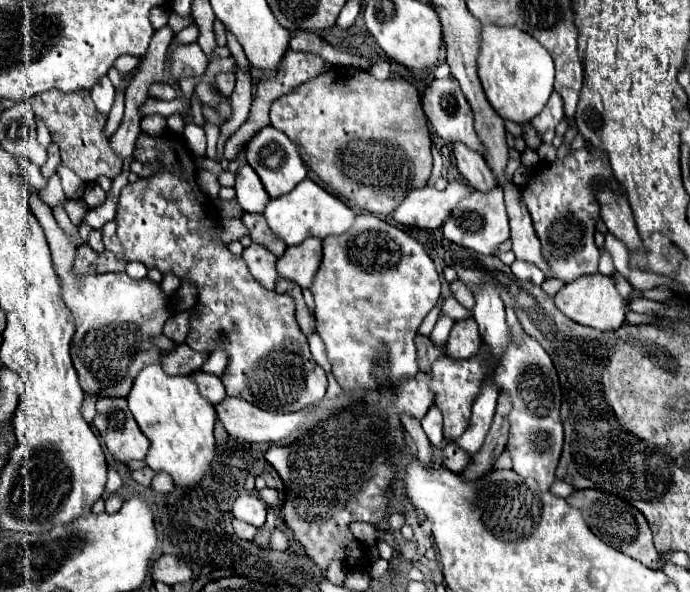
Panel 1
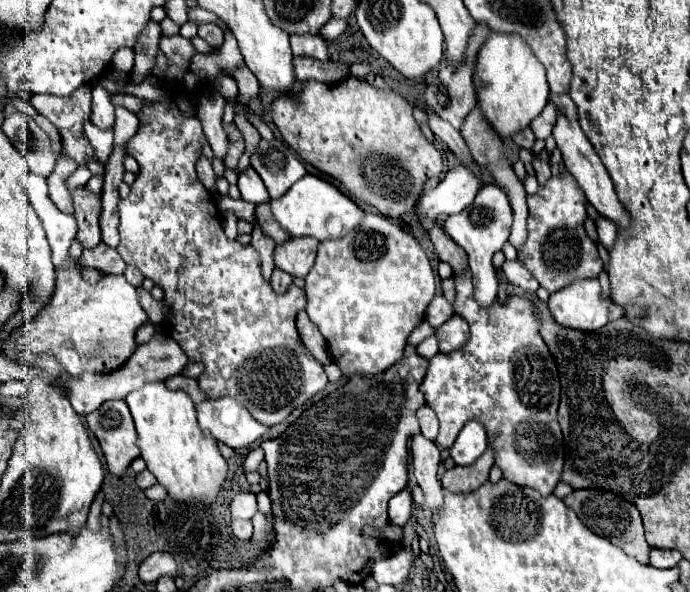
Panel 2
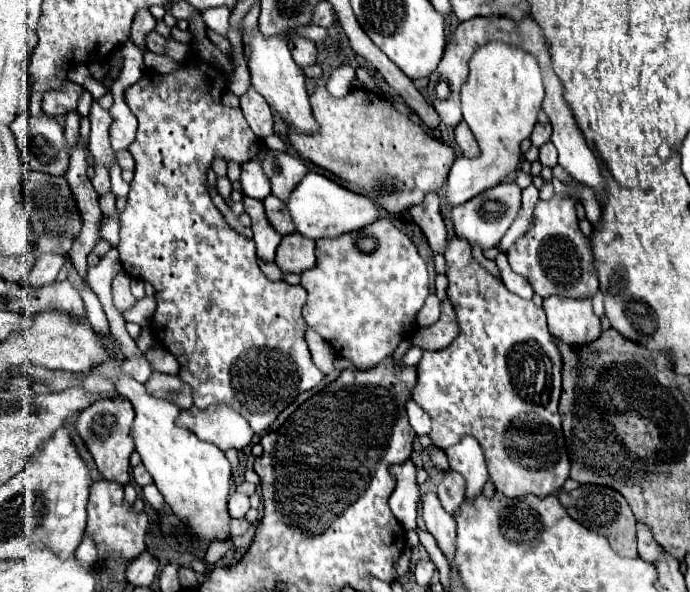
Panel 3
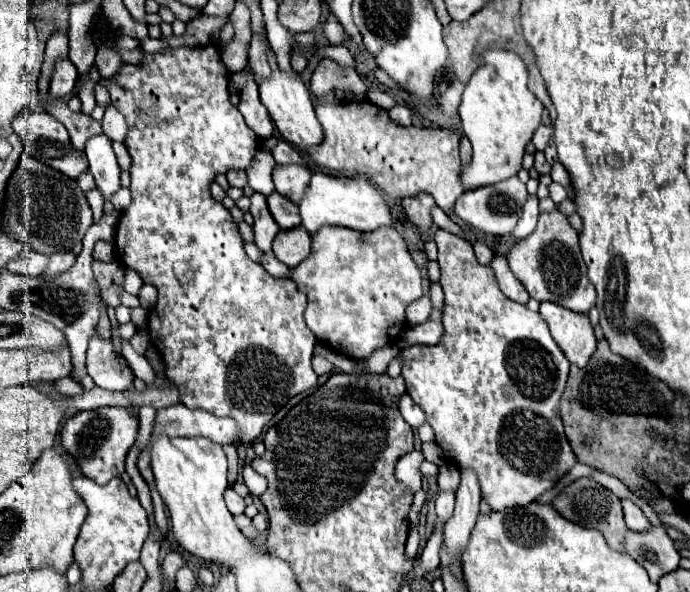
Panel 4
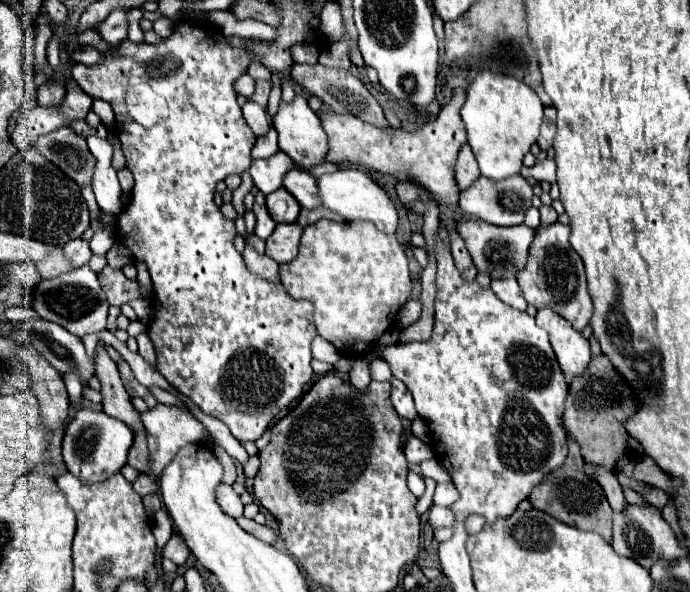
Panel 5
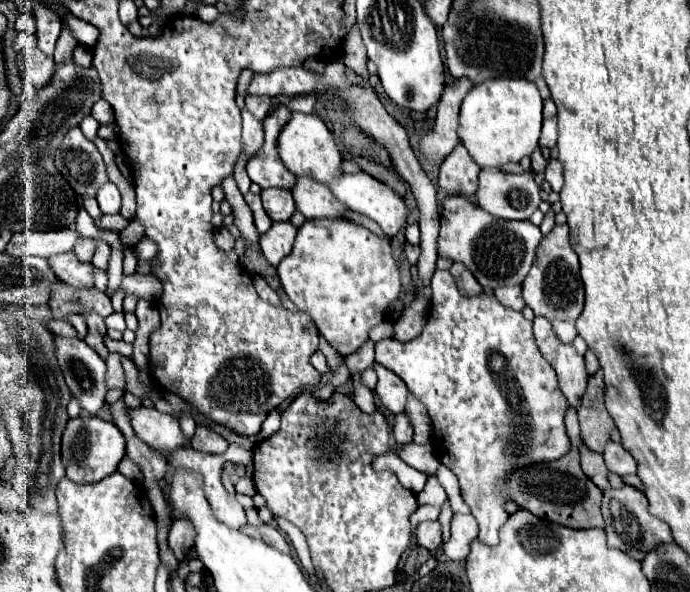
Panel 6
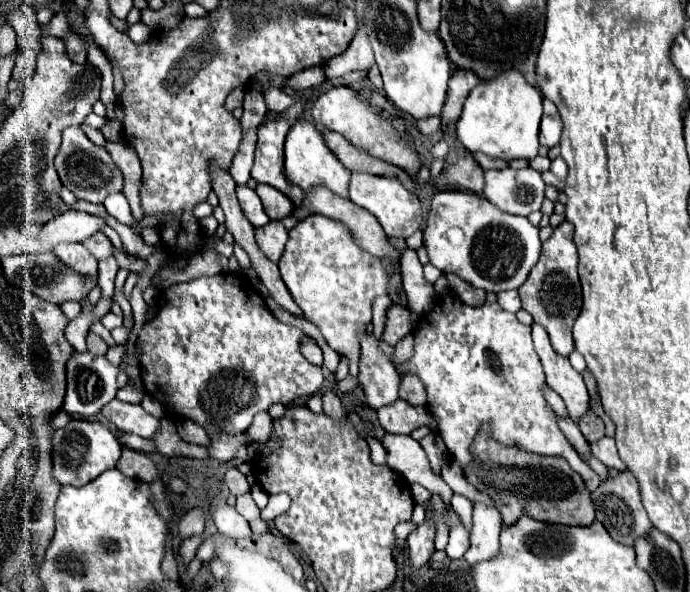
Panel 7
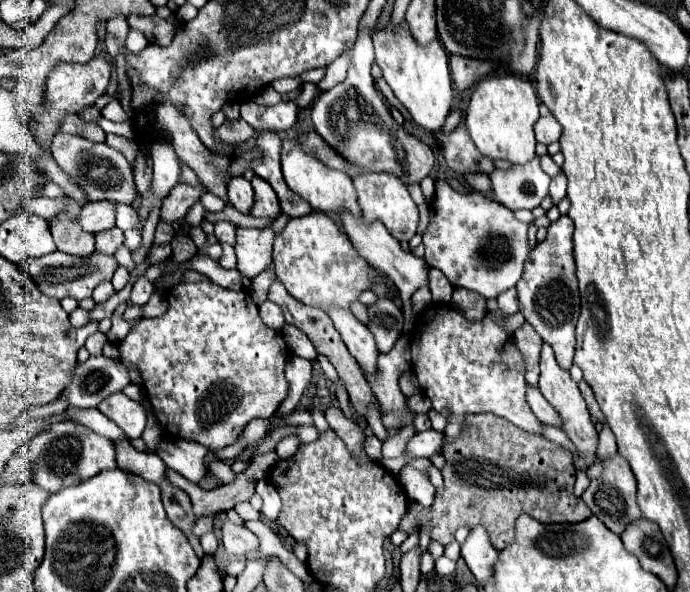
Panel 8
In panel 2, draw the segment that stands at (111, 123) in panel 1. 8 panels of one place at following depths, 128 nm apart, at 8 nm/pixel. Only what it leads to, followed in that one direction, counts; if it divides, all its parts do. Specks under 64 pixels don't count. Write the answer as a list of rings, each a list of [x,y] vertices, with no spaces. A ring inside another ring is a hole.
[[[86,122],[84,131],[90,144],[94,146],[94,152],[102,164],[108,160],[108,152],[112,152],[112,142],[114,142],[114,128],[96,128],[91,122]]]

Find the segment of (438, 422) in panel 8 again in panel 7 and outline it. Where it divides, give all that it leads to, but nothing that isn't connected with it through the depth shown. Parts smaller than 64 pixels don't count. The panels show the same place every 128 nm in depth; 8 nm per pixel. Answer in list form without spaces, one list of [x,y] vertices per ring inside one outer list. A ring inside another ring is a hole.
[[[408,334],[408,338],[404,338],[404,340],[400,340],[400,344],[396,344],[396,348],[394,348],[394,362],[396,364],[400,364],[412,356],[412,344],[414,344],[412,334]],[[396,400],[396,404],[378,410],[380,424],[390,434],[410,434],[414,428],[428,424],[437,429],[437,422],[425,407],[410,406],[406,400]]]

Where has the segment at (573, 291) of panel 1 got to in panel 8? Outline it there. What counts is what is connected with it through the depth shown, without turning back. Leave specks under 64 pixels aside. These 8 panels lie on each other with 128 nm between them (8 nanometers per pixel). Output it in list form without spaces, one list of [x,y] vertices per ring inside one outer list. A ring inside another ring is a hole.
[[[542,344],[542,354],[540,354],[540,392],[544,394],[544,398],[556,408],[556,412],[560,412],[560,418],[564,420],[564,434],[574,442],[574,446],[578,448],[578,452],[586,458],[582,460],[576,460],[574,464],[578,468],[588,468],[594,458],[596,458],[596,442],[598,442],[598,432],[590,420],[590,414],[588,414],[588,408],[586,408],[586,402],[578,390],[578,384],[570,378],[570,372],[560,368],[556,358],[554,358],[554,352],[548,344]]]

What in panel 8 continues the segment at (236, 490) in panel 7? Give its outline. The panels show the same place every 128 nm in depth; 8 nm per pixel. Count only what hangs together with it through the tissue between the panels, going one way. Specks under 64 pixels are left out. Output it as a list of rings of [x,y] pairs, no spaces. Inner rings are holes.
[[[214,462],[212,464],[212,474],[222,482],[222,484],[230,484],[230,482],[234,482],[236,478],[236,472],[232,472],[232,468],[228,466],[228,464],[224,464],[224,462]]]

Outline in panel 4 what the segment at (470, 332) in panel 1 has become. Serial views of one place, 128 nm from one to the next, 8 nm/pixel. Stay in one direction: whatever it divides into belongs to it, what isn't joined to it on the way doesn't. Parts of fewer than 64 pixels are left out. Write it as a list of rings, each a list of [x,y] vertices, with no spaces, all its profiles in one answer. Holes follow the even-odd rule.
[[[432,284],[430,288],[430,298],[432,298],[432,316],[424,324],[410,326],[404,336],[400,336],[398,346],[400,348],[410,348],[410,346],[432,346],[438,344],[438,340],[444,336],[444,324],[442,324],[442,310],[444,310],[444,296],[440,284]]]

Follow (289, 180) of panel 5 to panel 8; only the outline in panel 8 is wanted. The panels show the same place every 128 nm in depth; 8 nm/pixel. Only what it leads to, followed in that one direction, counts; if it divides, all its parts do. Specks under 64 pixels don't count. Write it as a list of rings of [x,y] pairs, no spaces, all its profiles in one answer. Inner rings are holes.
[[[344,210],[344,212],[340,212],[340,222],[342,222],[344,232],[346,232],[348,238],[352,240],[354,248],[360,252],[360,256],[362,256],[364,260],[368,260],[370,266],[374,266],[374,268],[382,270],[384,274],[388,274],[388,276],[392,278],[392,282],[398,286],[400,296],[402,296],[402,304],[404,304],[404,318],[406,318],[408,322],[412,322],[414,310],[412,310],[412,300],[410,300],[410,298],[412,298],[412,294],[414,294],[420,286],[424,286],[424,284],[428,282],[428,280],[426,280],[426,274],[428,274],[426,262],[424,262],[422,258],[416,258],[412,252],[404,252],[404,250],[400,248],[400,244],[398,244],[398,240],[394,240],[378,220],[366,224],[366,222],[362,220],[362,216],[354,216],[354,214],[350,214],[348,210]]]

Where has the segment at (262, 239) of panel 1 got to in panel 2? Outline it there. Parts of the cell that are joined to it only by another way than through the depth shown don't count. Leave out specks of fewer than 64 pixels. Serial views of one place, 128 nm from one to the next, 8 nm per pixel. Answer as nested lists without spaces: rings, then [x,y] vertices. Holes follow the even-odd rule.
[[[268,204],[256,206],[254,216],[256,216],[256,226],[260,226],[260,230],[262,230],[268,238],[272,238],[276,244],[284,244],[284,242],[290,238],[290,236],[280,228],[280,224],[276,224],[276,220],[274,220]]]

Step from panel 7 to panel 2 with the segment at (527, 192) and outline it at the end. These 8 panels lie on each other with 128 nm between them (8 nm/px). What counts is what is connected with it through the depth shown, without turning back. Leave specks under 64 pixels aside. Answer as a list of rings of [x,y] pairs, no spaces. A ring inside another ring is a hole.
[[[484,184],[478,190],[472,206],[464,208],[464,212],[460,212],[456,216],[448,216],[448,220],[444,222],[446,234],[456,244],[460,244],[470,258],[474,298],[476,298],[478,306],[486,308],[486,310],[492,308],[494,302],[498,300],[498,278],[496,278],[496,268],[492,266],[492,256],[494,256],[494,252],[502,250],[502,246],[508,242],[510,224],[512,224],[512,210],[510,210],[508,198],[502,192],[502,188],[496,184]]]

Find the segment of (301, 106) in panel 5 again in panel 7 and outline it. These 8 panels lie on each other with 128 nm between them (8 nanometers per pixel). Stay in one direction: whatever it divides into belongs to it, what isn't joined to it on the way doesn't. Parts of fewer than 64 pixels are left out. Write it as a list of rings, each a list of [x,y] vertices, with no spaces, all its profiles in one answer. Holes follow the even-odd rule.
[[[298,120],[288,136],[286,136],[286,144],[284,144],[284,166],[286,166],[286,176],[288,180],[292,180],[292,184],[298,184],[302,190],[308,190],[310,186],[318,184],[324,186],[332,192],[336,192],[338,196],[346,198],[348,196],[348,180],[350,180],[350,170],[344,168],[344,164],[340,164],[340,160],[332,154],[332,150],[328,148],[324,134],[318,130],[318,126],[314,122],[308,120]]]

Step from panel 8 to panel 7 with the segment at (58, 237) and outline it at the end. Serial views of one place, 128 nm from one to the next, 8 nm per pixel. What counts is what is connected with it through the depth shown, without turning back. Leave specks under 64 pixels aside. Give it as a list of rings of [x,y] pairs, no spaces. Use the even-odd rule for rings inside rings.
[[[60,244],[54,248],[54,254],[70,270],[82,274],[84,278],[96,278],[98,262],[82,244]]]

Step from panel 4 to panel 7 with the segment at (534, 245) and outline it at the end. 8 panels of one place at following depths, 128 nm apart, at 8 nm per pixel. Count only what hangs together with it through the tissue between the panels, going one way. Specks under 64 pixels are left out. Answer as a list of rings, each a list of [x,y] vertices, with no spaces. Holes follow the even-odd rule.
[[[562,222],[558,228],[554,228],[552,236],[542,244],[540,260],[530,270],[528,280],[518,288],[522,298],[522,308],[532,314],[534,322],[546,328],[554,350],[562,356],[568,356],[574,348],[572,324],[582,308],[582,288],[576,272],[578,254],[572,242],[572,234],[574,234],[574,226],[570,222]]]

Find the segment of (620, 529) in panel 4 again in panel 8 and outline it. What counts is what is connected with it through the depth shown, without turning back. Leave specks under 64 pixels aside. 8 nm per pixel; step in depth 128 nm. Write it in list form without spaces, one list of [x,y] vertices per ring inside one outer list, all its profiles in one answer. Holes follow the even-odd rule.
[[[528,322],[514,332],[514,340],[526,360],[526,382],[528,386],[538,388],[538,356],[540,356],[542,340]],[[476,414],[468,416],[464,436],[460,440],[444,440],[442,454],[446,458],[446,466],[442,470],[444,476],[444,490],[436,492],[436,500],[432,508],[422,508],[416,502],[410,502],[408,512],[404,520],[400,522],[400,530],[414,532],[416,528],[428,528],[432,530],[432,540],[442,542],[444,546],[454,540],[454,532],[460,526],[476,526],[484,524],[488,526],[488,532],[492,536],[492,544],[496,544],[496,550],[502,550],[506,544],[512,542],[514,536],[514,524],[518,514],[526,512],[532,518],[540,522],[582,522],[592,516],[590,508],[584,504],[582,498],[574,496],[574,462],[572,454],[554,442],[532,436],[530,432],[524,432],[516,428],[514,424],[500,420],[492,414]]]

